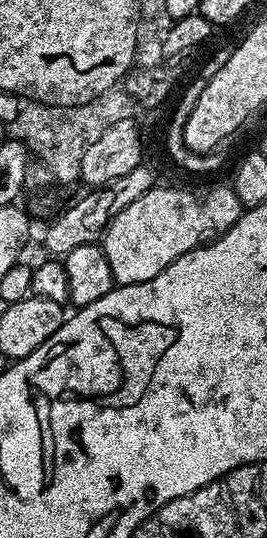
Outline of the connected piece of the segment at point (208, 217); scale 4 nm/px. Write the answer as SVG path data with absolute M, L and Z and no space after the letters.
M158 184L113 218L100 245L104 256L108 256L108 265L117 285L140 284L164 272L172 260L228 232L243 213L233 185L210 186L207 190L177 190L174 186Z

